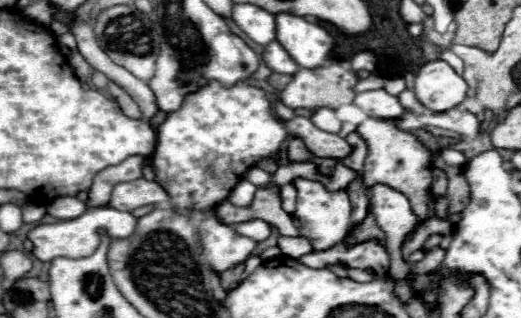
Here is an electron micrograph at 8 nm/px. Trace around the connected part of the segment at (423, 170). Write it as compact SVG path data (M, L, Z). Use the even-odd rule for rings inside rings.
M368 117L358 127L358 133L368 143L368 155L362 171L366 183L386 183L388 187L398 187L398 191L410 195L410 203L414 203L414 211L418 211L418 217L424 221L428 215L426 203L432 185L432 163L428 159L430 151L412 133L402 131L396 125L396 121Z

